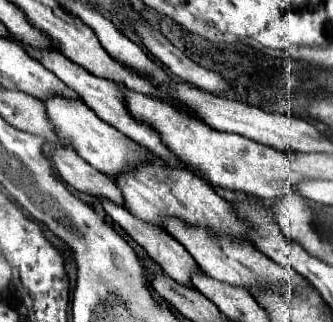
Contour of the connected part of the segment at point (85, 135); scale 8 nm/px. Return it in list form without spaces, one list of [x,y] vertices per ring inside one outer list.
[[[49,96],[43,100],[49,124],[53,126],[55,136],[71,146],[83,160],[93,164],[99,172],[107,176],[117,176],[123,170],[129,170],[133,164],[139,164],[149,158],[149,150],[139,146],[137,142],[129,140],[127,136],[121,136],[117,128],[105,124],[81,98],[65,98],[65,96]]]

